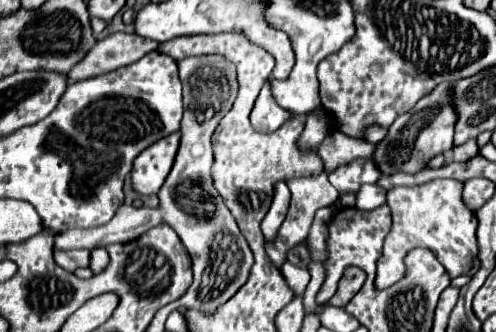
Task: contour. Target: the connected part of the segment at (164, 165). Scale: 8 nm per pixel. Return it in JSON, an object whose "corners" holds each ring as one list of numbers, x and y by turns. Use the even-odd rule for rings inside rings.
{"corners":[[180,132,170,134,168,138,162,138,160,142,154,142,134,162,132,168,132,186,140,194,156,194,160,186,164,184,176,152,180,144]]}

